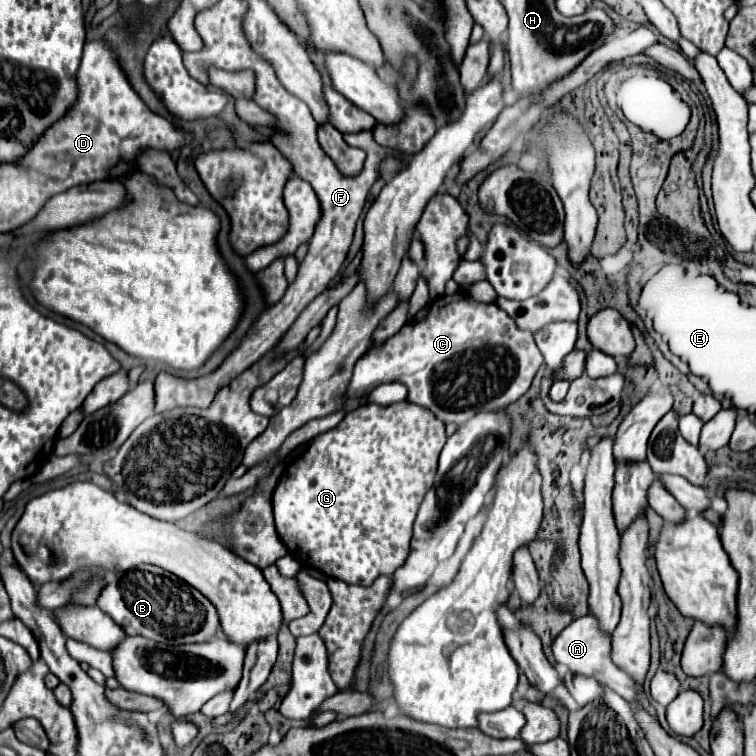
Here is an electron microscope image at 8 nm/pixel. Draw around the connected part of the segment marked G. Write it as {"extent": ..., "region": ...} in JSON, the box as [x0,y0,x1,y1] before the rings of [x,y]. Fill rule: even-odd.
{"extent":[272,401,446,585],"region":[[[410,401],[392,403],[388,407],[366,403],[348,411],[338,427],[316,435],[312,445],[290,461],[272,493],[276,531],[288,553],[326,577],[356,585],[370,585],[378,575],[394,573],[408,553],[412,523],[422,493],[426,493],[434,481],[438,453],[444,443],[446,433],[442,421]]]}

